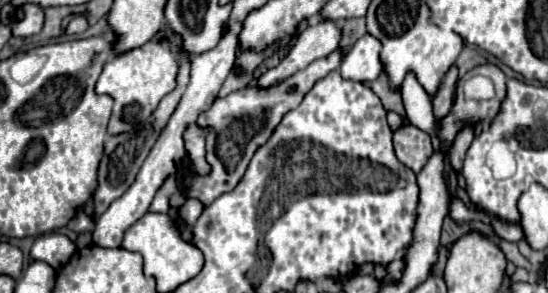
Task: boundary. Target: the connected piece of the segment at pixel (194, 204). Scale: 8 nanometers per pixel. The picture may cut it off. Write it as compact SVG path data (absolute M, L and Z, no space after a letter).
M186 199L186 203L178 209L178 217L182 219L182 223L186 225L186 227L192 227L194 223L196 223L196 219L200 217L200 213L202 213L202 205L200 205L200 201L196 201L196 199Z

